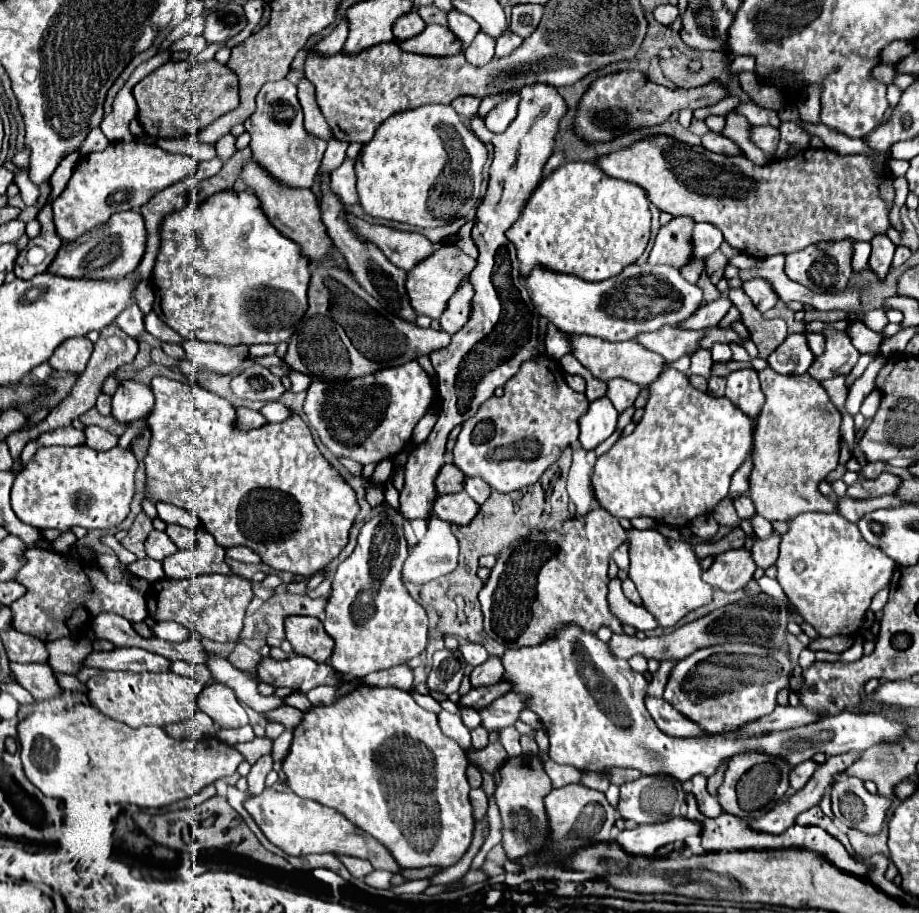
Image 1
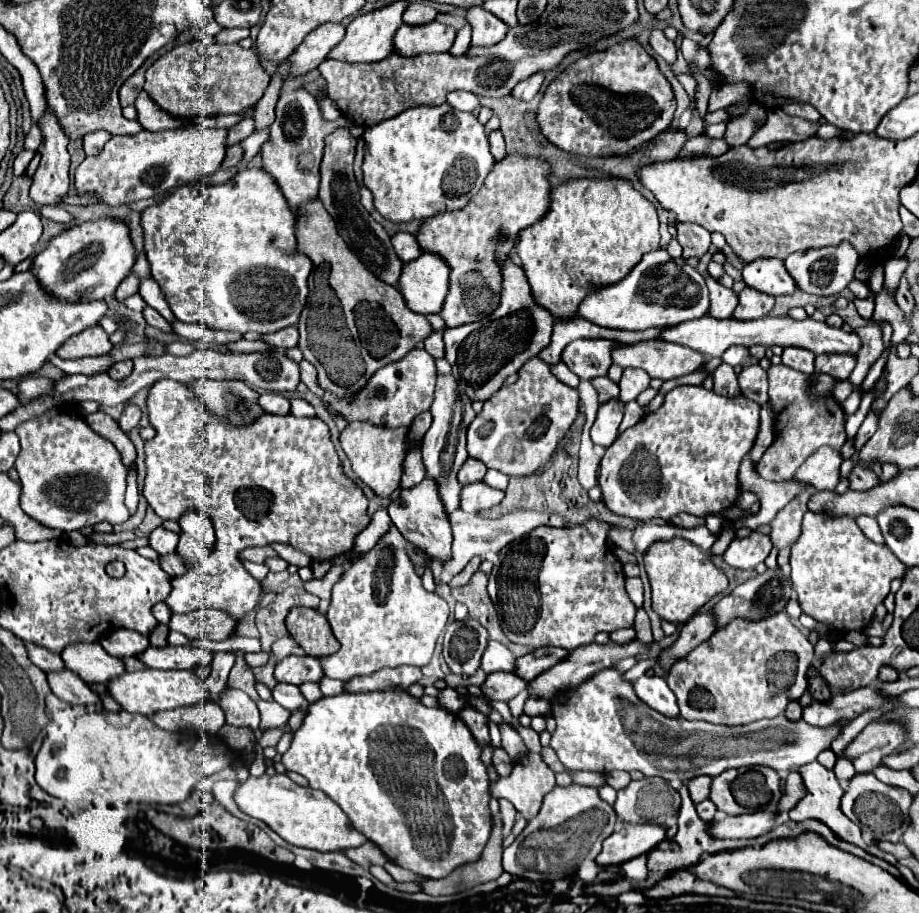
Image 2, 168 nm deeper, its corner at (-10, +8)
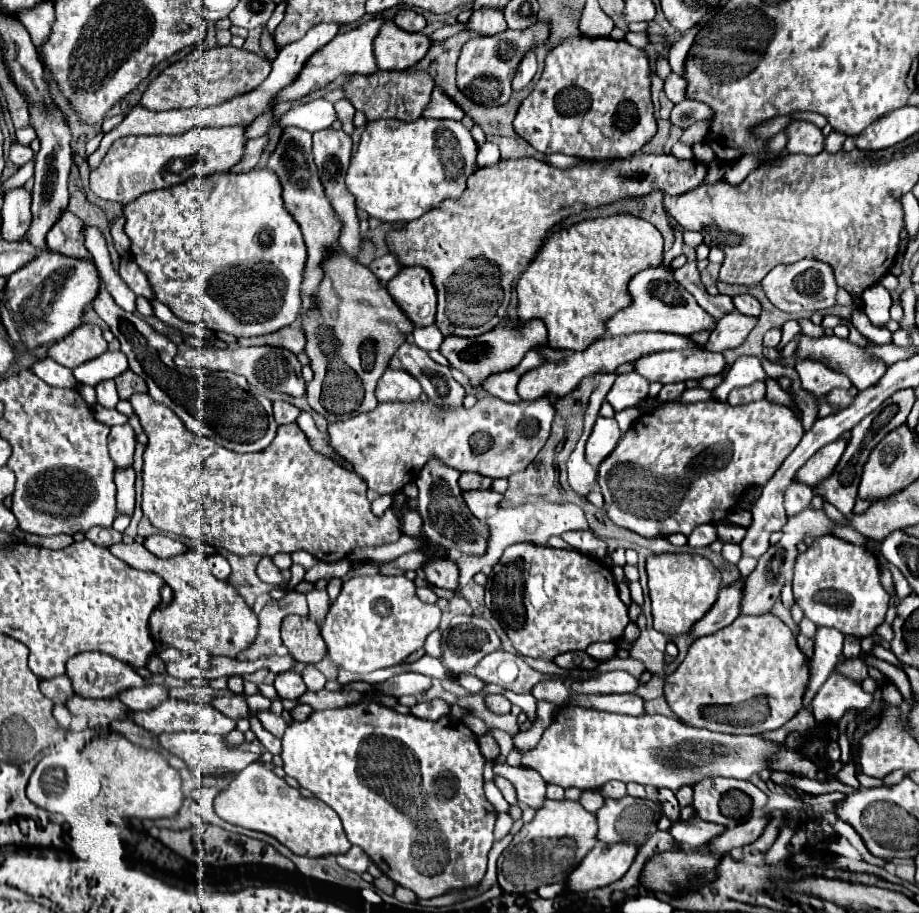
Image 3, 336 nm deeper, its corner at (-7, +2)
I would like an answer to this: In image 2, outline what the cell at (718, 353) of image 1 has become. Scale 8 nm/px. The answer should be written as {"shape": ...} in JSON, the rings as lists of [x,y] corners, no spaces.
{"shape":[[[738,345],[728,347],[726,353],[722,355],[722,361],[724,361],[724,363],[730,363],[730,365],[734,365],[734,367],[738,367],[738,365],[740,365],[740,367],[748,367],[748,365],[758,363],[756,359],[750,357],[748,347],[738,347]]]}

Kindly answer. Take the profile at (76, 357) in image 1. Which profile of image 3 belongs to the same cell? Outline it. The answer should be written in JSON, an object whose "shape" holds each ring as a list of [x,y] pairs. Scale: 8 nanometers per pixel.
{"shape":[[[83,323],[75,331],[71,331],[65,339],[59,343],[53,343],[49,347],[49,357],[65,367],[77,367],[85,361],[91,361],[107,351],[107,341],[101,335],[101,329],[97,325]]]}

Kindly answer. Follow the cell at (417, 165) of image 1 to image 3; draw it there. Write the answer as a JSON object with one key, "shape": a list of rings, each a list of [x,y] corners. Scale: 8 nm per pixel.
{"shape":[[[415,119],[411,123],[405,121],[369,121],[361,143],[351,157],[351,165],[347,169],[345,185],[355,197],[357,209],[365,211],[369,217],[379,221],[413,221],[435,209],[443,199],[459,197],[463,193],[467,177],[477,169],[477,145],[469,133],[461,125],[461,121],[435,121],[435,119]]]}

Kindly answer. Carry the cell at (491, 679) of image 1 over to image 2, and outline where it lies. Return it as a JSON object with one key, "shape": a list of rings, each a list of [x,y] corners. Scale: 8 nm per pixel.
{"shape":[[[506,671],[490,673],[482,683],[482,693],[492,701],[510,701],[522,689],[526,689],[526,681]]]}

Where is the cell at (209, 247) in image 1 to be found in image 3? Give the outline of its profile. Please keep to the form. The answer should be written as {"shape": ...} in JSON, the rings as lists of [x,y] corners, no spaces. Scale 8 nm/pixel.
{"shape":[[[251,169],[247,173],[215,173],[211,177],[191,177],[179,185],[173,185],[169,189],[159,189],[155,193],[147,193],[143,197],[137,197],[135,201],[127,203],[123,207],[125,215],[125,233],[131,239],[131,257],[139,265],[139,269],[147,275],[155,297],[165,303],[175,317],[181,321],[211,329],[211,331],[225,331],[235,337],[253,337],[253,335],[267,335],[273,331],[279,331],[285,325],[291,325],[299,311],[301,311],[301,293],[299,285],[303,279],[303,265],[307,259],[301,229],[295,223],[295,219],[285,211],[283,199],[281,199],[281,183],[279,177],[269,169]]]}

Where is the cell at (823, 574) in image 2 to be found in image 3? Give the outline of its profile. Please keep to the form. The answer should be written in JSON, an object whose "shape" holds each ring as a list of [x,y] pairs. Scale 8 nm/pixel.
{"shape":[[[823,535],[797,557],[793,595],[815,625],[835,627],[843,635],[863,639],[875,633],[889,607],[889,595],[883,589],[879,575],[879,561],[875,553],[833,535]]]}

